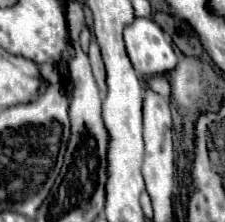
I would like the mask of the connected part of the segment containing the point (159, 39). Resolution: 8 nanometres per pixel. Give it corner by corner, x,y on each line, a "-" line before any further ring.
137,17
125,29
125,47
135,71
143,77
165,75
177,65
169,37
153,19

